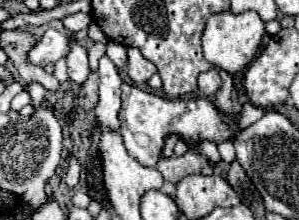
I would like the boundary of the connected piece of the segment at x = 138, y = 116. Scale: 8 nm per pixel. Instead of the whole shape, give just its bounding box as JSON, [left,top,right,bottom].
[119,83,233,167]

